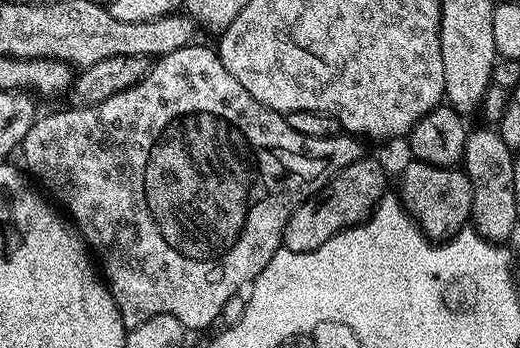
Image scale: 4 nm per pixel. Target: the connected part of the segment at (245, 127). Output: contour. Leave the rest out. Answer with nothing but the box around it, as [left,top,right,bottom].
[19,42,363,330]

